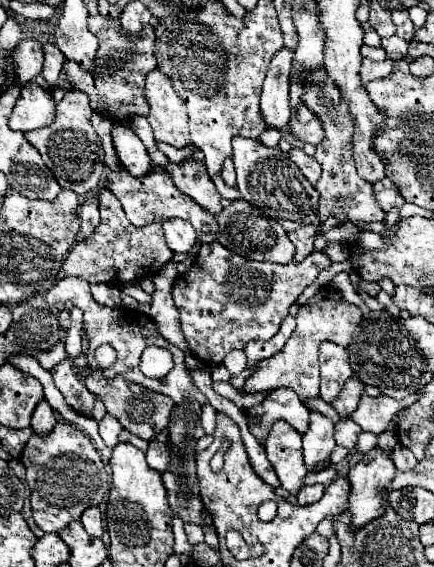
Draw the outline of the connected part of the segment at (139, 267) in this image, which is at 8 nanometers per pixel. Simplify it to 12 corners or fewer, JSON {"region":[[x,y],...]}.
{"region":[[99,192],[101,224],[63,260],[89,284],[153,278],[173,252],[161,222],[135,228]]}

